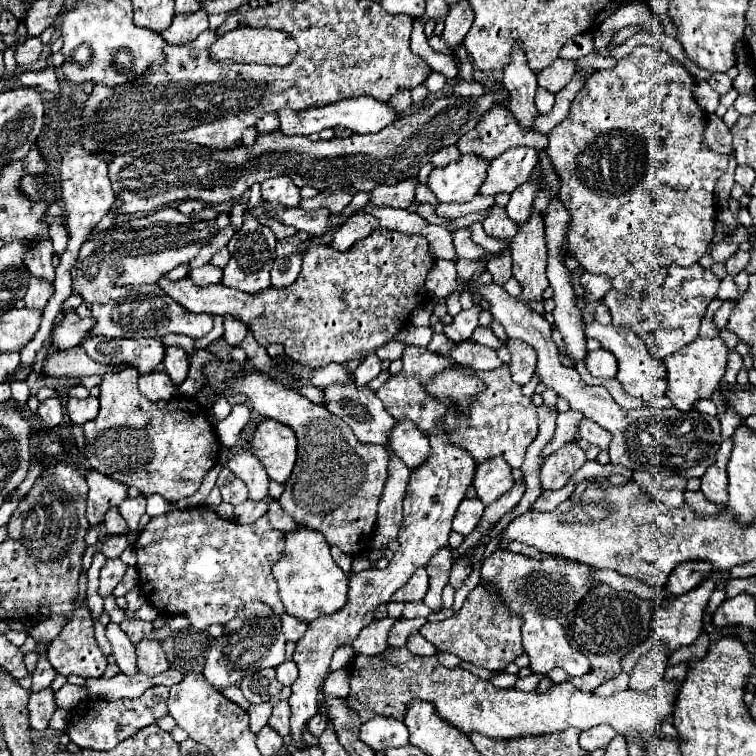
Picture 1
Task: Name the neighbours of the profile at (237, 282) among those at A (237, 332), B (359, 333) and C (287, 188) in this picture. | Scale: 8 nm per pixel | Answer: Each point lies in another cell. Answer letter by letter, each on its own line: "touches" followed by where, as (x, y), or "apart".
A: apart
B: touches (244, 291)
C: touches (261, 192)

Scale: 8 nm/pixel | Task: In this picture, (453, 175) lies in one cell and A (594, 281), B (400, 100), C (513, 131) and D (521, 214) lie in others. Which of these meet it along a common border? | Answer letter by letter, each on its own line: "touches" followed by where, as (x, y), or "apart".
A: apart
B: apart
C: touches (476, 155)
D: apart

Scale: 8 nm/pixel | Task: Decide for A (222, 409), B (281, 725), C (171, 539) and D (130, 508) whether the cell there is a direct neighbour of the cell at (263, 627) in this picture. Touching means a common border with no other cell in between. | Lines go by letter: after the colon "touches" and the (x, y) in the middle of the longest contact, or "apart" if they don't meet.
A: apart
B: apart
C: touches (253, 603)
D: apart

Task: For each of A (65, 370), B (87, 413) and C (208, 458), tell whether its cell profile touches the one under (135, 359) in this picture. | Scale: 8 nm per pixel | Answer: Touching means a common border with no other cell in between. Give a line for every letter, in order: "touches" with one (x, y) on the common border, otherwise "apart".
A: touches (98, 362)
B: apart
C: touches (133, 368)

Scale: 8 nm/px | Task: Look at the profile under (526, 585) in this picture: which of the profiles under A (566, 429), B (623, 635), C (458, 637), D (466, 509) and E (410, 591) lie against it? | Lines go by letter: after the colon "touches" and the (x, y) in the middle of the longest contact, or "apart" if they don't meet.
A: apart
B: touches (571, 643)
C: touches (510, 611)
D: apart
E: apart

